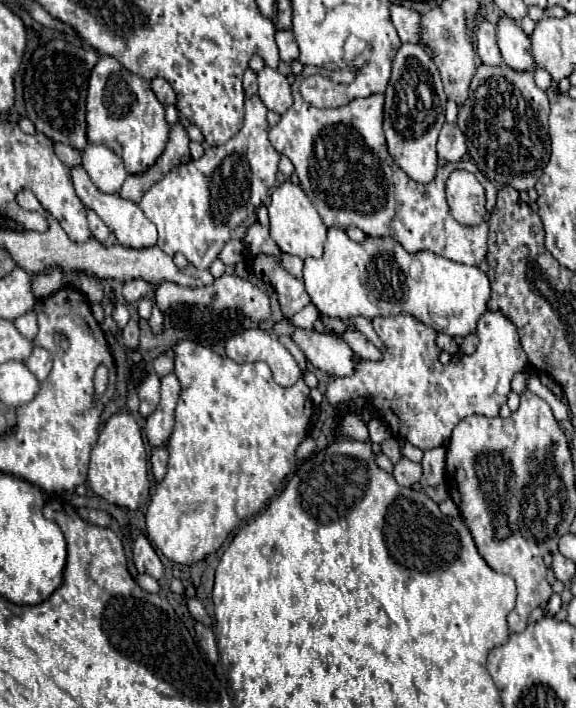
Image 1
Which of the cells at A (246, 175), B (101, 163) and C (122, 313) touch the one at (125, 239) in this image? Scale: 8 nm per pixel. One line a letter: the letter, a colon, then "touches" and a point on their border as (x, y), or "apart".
A: touches (150, 221)
B: touches (94, 183)
C: apart

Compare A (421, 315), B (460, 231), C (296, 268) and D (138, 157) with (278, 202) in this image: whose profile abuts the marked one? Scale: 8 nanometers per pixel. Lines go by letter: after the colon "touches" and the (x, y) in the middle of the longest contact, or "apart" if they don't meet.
A: touches (323, 248)
B: touches (313, 205)
C: touches (293, 255)
D: apart

